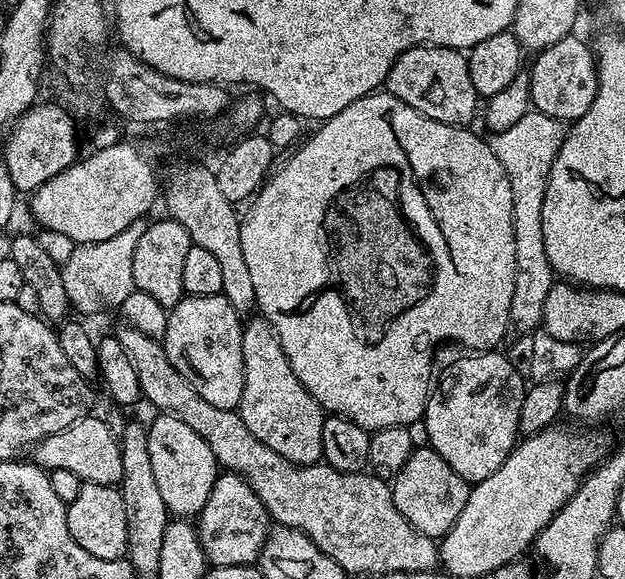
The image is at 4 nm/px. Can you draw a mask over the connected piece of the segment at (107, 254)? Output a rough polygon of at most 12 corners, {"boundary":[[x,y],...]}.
{"boundary":[[146,223],[72,247],[60,269],[74,311],[120,308]]}

